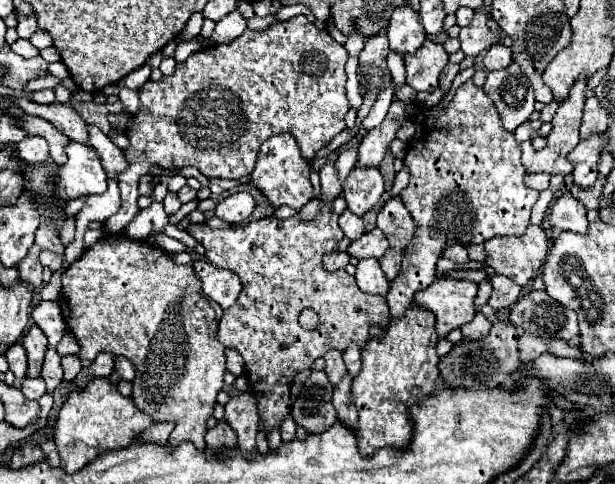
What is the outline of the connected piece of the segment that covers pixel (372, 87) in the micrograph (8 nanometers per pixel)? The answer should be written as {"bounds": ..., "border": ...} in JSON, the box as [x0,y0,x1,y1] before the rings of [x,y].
{"bounds":[357,33,391,125],"border":[[[385,33],[371,37],[365,41],[365,49],[359,55],[359,83],[365,87],[363,107],[357,113],[357,125],[363,123],[367,113],[371,111],[377,95],[391,85],[391,75],[387,69],[389,41]]]}

